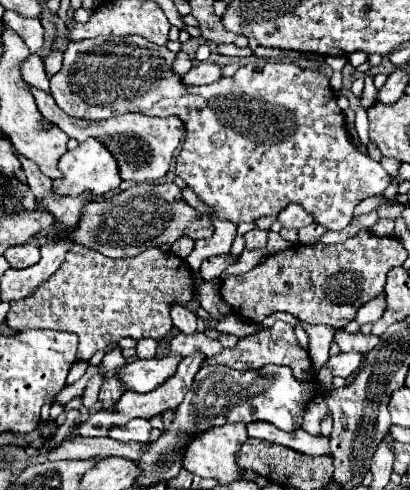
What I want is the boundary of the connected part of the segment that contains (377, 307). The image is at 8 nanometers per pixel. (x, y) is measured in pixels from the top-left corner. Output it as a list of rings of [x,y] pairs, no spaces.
[[[381,293],[381,295],[377,295],[373,301],[369,301],[367,305],[363,305],[359,311],[357,311],[357,317],[355,317],[355,321],[357,323],[373,323],[373,321],[377,321],[379,317],[383,317],[383,313],[385,313],[385,293]]]

